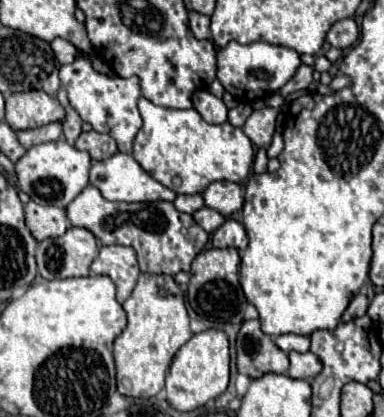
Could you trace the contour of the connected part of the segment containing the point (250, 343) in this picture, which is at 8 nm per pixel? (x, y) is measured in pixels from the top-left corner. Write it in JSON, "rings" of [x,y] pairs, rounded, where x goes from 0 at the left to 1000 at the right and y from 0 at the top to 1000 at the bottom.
{"rings":[[[635,770],[615,813],[620,890],[667,909],[688,894],[745,894],[750,851],[719,832],[708,808],[682,799],[677,770]]]}

